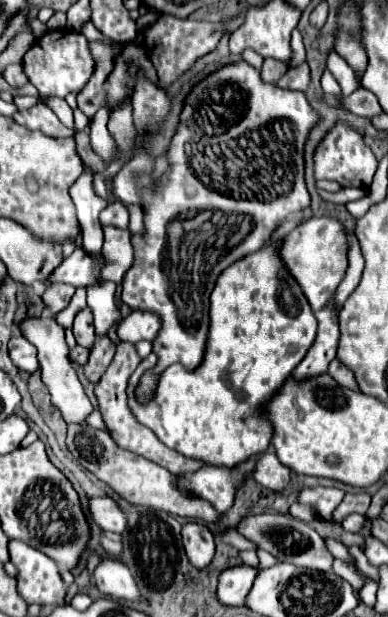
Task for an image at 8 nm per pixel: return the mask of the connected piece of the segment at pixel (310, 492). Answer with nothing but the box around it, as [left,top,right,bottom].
[299,487,343,521]

